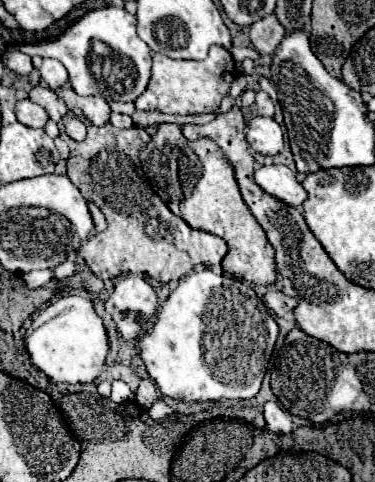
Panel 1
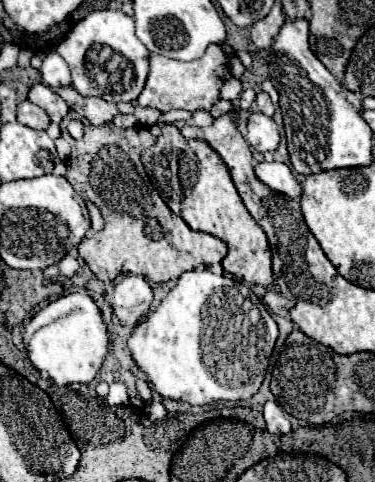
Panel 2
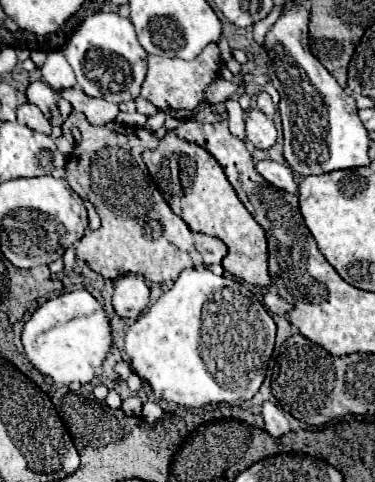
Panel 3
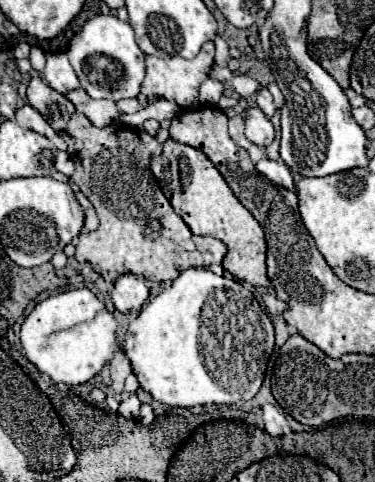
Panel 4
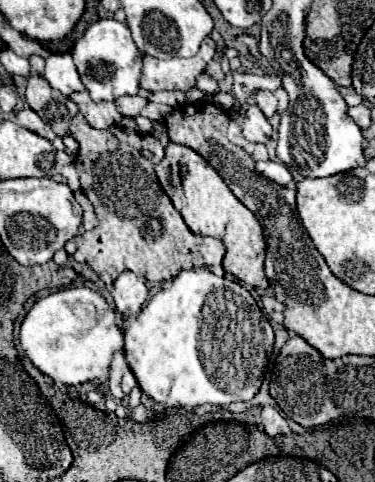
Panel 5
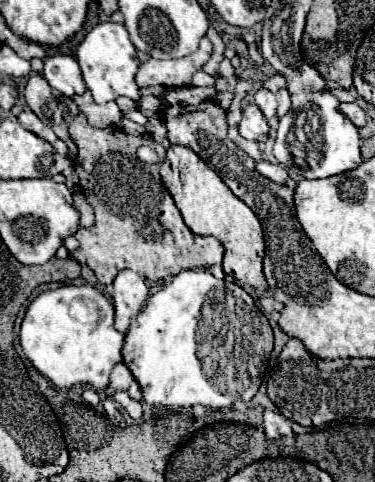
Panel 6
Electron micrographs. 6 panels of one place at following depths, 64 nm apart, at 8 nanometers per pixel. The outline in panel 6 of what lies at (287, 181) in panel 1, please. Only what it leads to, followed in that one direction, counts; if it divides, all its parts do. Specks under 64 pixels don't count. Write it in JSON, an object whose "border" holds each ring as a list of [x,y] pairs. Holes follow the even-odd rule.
{"border":[[[258,162],[256,164],[256,170],[264,176],[264,178],[268,178],[268,180],[272,180],[272,182],[276,182],[276,184],[284,184],[286,180],[288,180],[288,172],[284,170],[284,166],[280,166],[280,164],[272,164],[272,162]]]}

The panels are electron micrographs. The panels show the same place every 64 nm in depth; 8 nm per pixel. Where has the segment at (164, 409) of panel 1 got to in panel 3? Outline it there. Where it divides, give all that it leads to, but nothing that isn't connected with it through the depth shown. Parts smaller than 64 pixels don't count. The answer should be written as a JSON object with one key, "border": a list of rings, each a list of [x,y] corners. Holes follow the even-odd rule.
{"border":[[[146,402],[144,408],[142,408],[142,416],[144,416],[144,420],[146,420],[148,424],[152,424],[152,422],[158,420],[158,418],[162,418],[162,414],[164,414],[164,410],[162,410],[156,402]]]}

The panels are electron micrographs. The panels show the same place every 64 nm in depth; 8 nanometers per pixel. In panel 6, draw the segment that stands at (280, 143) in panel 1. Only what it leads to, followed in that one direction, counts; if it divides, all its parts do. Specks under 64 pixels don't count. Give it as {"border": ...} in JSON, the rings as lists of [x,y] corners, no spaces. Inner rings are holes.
{"border":[[[248,104],[242,112],[242,122],[238,124],[238,130],[246,140],[266,142],[270,126],[268,126],[264,114],[260,112],[260,108],[256,108],[256,104]]]}

